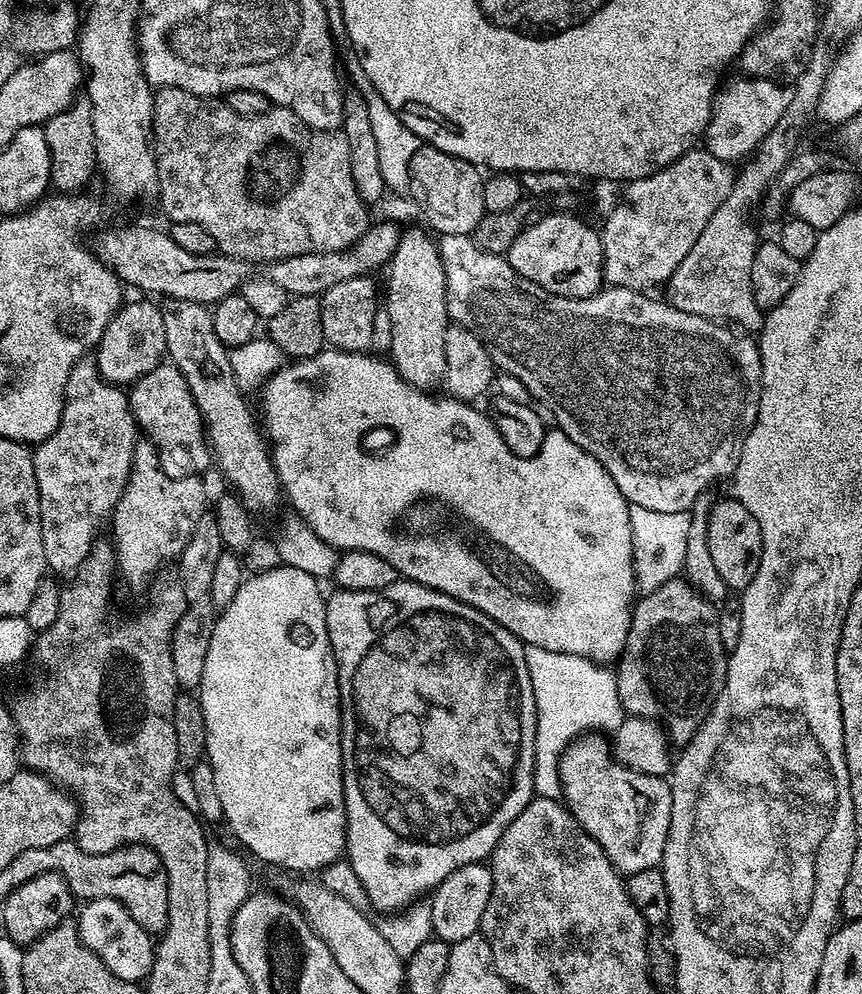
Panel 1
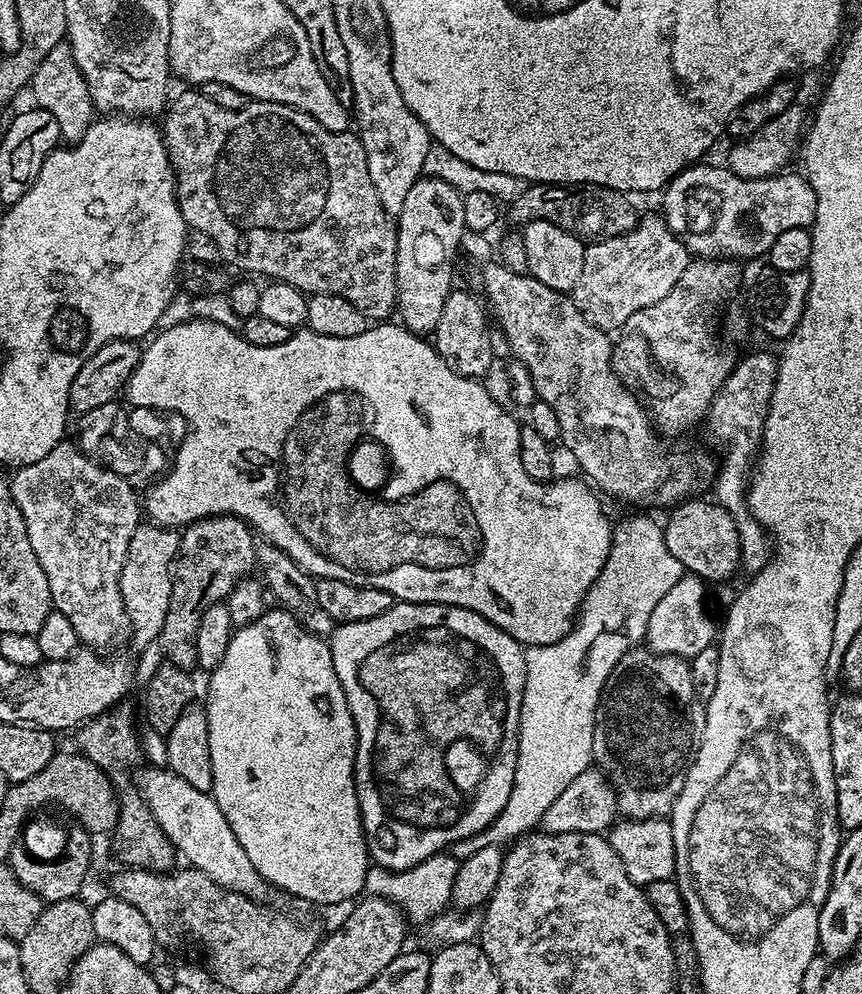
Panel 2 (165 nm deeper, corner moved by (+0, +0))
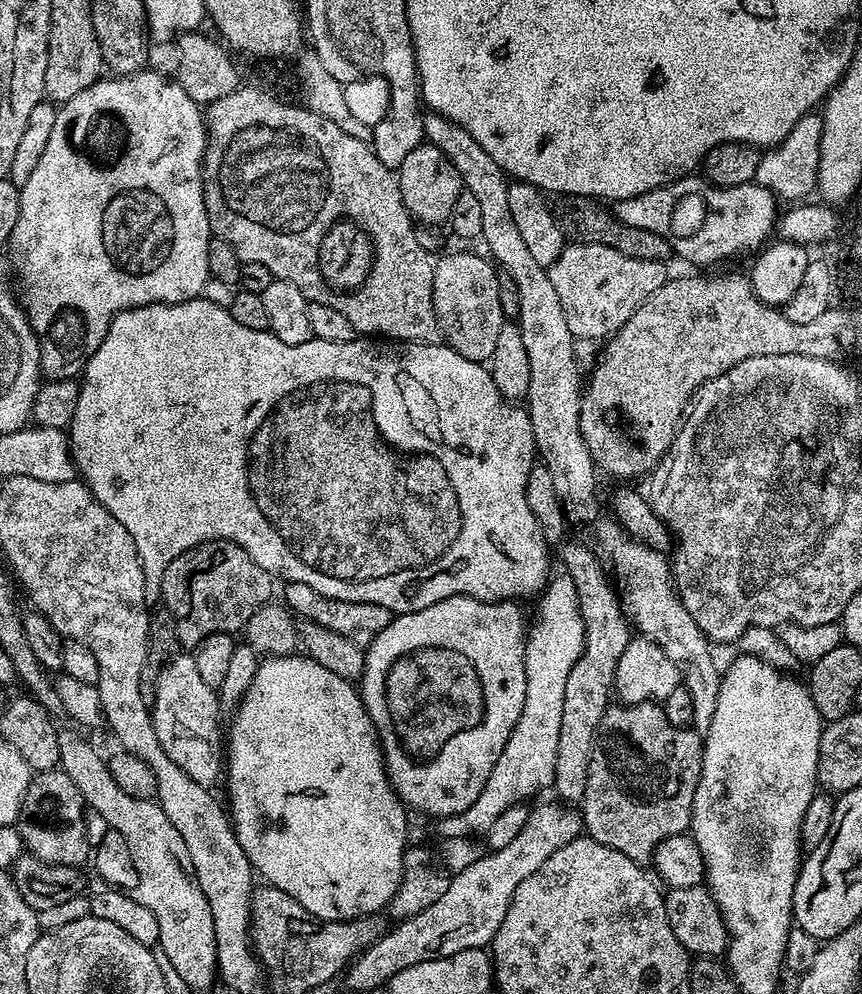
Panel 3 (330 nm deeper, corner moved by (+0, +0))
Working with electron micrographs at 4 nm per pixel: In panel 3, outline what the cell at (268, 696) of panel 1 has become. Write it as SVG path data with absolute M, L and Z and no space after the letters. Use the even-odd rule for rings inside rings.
M306 654L264 658L257 663L250 690L244 696L233 719L235 720L230 732L226 774L226 784L228 780L232 806L230 807L230 819L238 842L242 850L246 850L246 858L252 863L259 879L261 876L264 879L261 881L290 894L294 902L298 902L320 920L358 920L383 913L391 905L404 873L404 849L410 844L410 839L408 840L409 813L406 811L406 805L392 789L392 783L388 781L388 771L384 765L384 751L380 748L376 727L366 706L360 700L359 691L349 681L338 678L338 674L326 670L326 666L318 666L318 662L314 662Z

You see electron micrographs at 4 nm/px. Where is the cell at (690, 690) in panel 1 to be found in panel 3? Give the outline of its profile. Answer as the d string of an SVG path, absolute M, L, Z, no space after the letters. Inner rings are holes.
M659 703L610 706L604 711L582 801L582 828L593 840L610 846L626 858L644 866L651 861L656 847L666 838L685 835L692 827L694 790L698 790L704 741L692 728L679 728L666 718Z

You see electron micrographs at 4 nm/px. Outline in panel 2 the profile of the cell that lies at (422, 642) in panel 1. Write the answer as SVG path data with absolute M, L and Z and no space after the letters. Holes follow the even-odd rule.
M393 603L386 614L366 618L366 622L336 624L330 637L334 658L334 674L342 682L346 702L356 727L356 797L368 843L368 855L377 865L392 872L408 871L424 859L451 849L454 842L462 842L490 826L506 806L514 786L514 770L518 762L518 734L520 733L520 707L526 686L524 648L510 634L482 618L477 612L453 604Z

